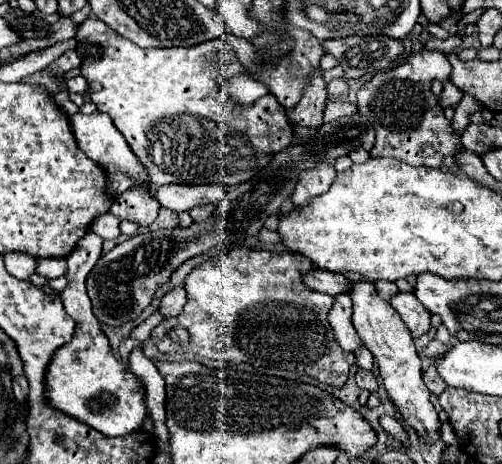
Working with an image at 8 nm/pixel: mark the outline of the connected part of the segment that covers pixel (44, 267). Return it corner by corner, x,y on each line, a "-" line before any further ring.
38,259
36,273
44,275
48,279
56,279
56,277
66,273
66,259
48,259
48,261
40,261

